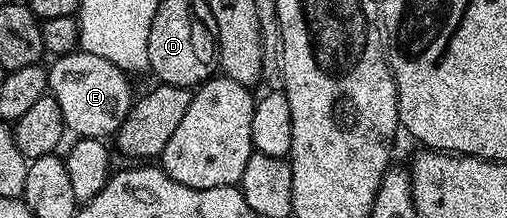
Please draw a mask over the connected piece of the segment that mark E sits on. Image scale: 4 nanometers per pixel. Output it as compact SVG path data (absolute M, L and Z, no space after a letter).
M73 52L62 54L48 70L48 89L62 108L65 127L82 138L103 138L115 135L126 120L134 94L128 91L129 75L102 56Z

